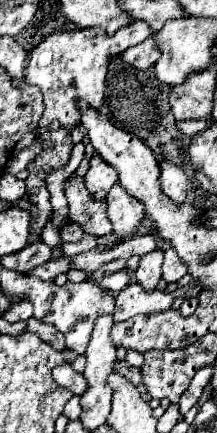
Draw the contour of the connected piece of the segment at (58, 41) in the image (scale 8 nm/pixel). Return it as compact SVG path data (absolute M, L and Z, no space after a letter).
M135 20L125 28L119 28L113 36L103 32L101 28L83 28L71 32L55 32L47 36L33 52L27 72L27 82L35 84L43 90L45 112L39 126L47 126L53 120L59 120L63 128L73 128L81 120L81 112L77 108L79 100L87 100L93 108L101 108L105 100L105 78L111 56L123 54L127 48L140 44L151 36L151 28Z

